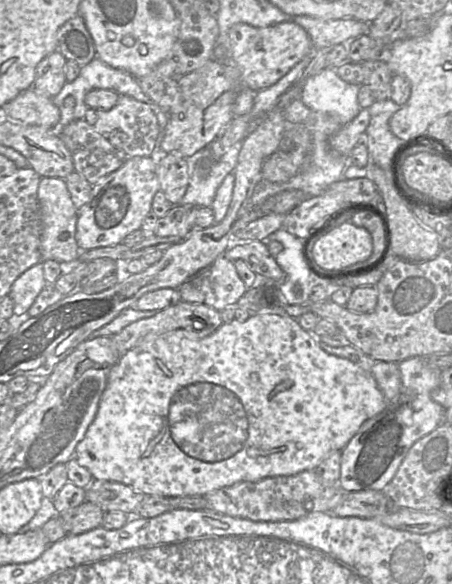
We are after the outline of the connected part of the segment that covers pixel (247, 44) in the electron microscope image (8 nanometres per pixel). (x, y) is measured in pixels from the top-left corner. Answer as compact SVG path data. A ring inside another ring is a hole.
M294 22L268 27L234 24L229 30L231 61L239 68L243 85L258 92L275 84L313 49L306 30Z

